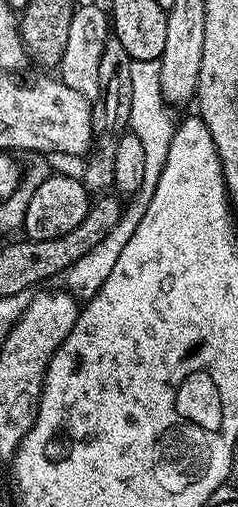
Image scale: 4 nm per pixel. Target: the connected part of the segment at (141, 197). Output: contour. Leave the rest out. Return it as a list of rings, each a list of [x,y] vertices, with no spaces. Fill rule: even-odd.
[[[158,60],[132,61],[130,83],[127,89],[128,128],[140,139],[142,148],[144,148],[144,176],[141,179],[139,189],[126,202],[123,217],[118,221],[112,236],[102,241],[104,245],[126,246],[132,239],[138,224],[141,223],[141,219],[145,217],[145,213],[149,209],[149,202],[153,199],[154,192],[157,191],[157,183],[160,182],[161,171],[164,170],[166,156],[169,153],[174,133],[175,118],[173,119],[172,108],[165,101],[161,91],[161,71]],[[119,229],[131,229],[131,233],[119,233]]]

